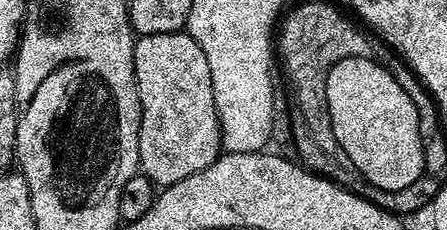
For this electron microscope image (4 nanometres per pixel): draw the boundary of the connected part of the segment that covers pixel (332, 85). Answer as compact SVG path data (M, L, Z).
M343 58L327 74L327 106L331 114L331 126L335 130L335 138L339 146L343 146L343 154L351 158L351 162L363 174L365 184L370 189L387 190L397 194L409 188L425 172L425 144L421 140L419 114L415 102L411 102L409 92L403 90L399 82L395 82L392 71L384 64L376 64L367 58Z

